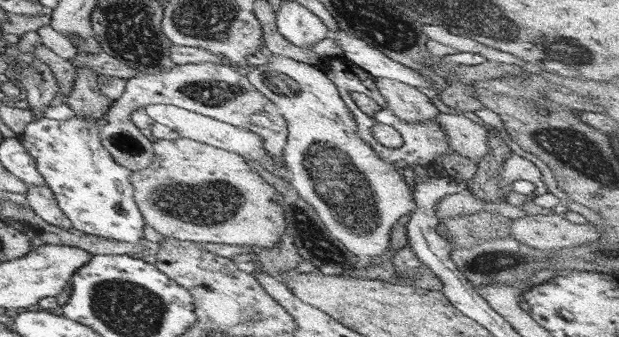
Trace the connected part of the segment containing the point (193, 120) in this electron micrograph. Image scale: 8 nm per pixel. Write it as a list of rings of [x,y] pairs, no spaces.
[[[147,104],[143,107],[143,109],[153,122],[167,126],[171,129],[171,131],[174,131],[180,137],[191,141],[198,141],[199,143],[204,143],[205,145],[212,145],[213,147],[217,147],[231,153],[236,153],[242,158],[244,157],[244,159],[257,161],[263,169],[267,169],[267,171],[277,177],[280,177],[283,181],[290,181],[290,171],[286,164],[276,166],[276,163],[274,162],[274,158],[281,157],[271,157],[262,146],[262,140],[259,139],[255,133],[247,131],[247,129],[233,127],[231,125],[210,119],[210,117],[175,107],[171,104]]]

